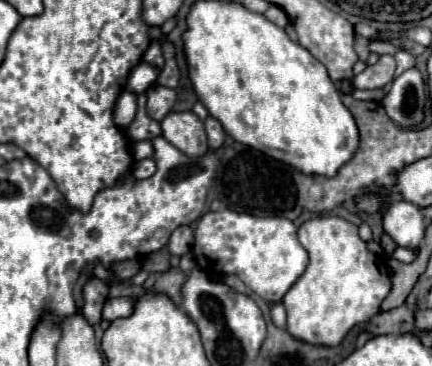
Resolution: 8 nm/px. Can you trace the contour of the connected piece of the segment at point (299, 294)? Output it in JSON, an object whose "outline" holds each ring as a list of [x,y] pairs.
{"outline":[[[320,217],[308,219],[300,225],[298,239],[308,251],[310,261],[306,271],[300,275],[300,279],[290,287],[290,291],[282,299],[288,313],[286,329],[294,337],[314,345],[338,345],[356,323],[368,321],[380,311],[380,303],[384,301],[386,293],[390,293],[390,273],[386,273],[386,277],[380,273],[376,265],[376,255],[368,251],[366,243],[360,239],[358,227],[342,217],[332,217],[322,223]]]}

